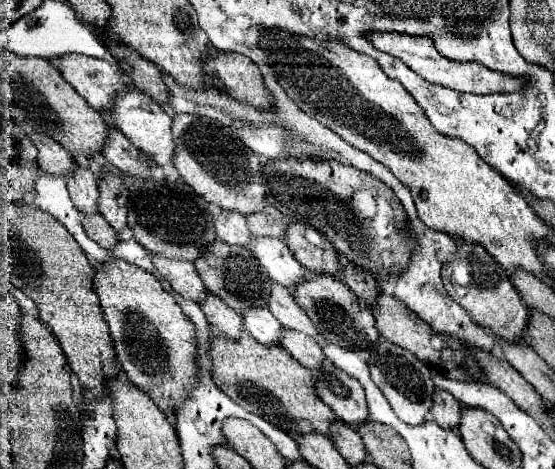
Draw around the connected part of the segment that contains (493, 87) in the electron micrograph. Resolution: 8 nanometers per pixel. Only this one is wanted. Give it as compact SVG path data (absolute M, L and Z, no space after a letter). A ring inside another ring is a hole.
M367 32L365 38L381 52L399 58L405 66L409 66L415 74L419 74L423 80L431 84L441 84L445 88L453 88L459 92L471 92L471 94L493 94L493 92L513 92L525 86L523 78L513 78L509 74L495 74L495 70L485 70L485 66L477 66L477 62L453 62L443 58L433 42L429 38L413 38L403 36L395 32Z

